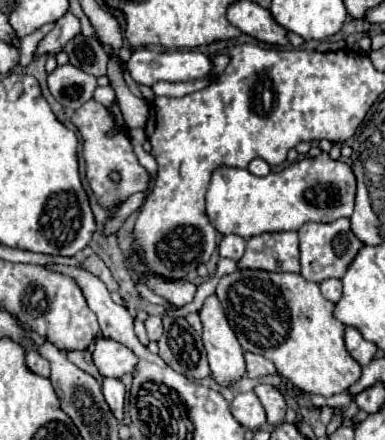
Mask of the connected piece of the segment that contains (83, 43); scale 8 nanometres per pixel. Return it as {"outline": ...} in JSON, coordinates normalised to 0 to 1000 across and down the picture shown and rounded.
{"outline":[[[197,80],[182,89],[161,116],[182,130],[182,143],[192,152],[208,152],[213,161],[234,170],[275,170],[275,148],[281,148],[281,125],[265,111],[265,102],[244,84],[223,80]]]}

